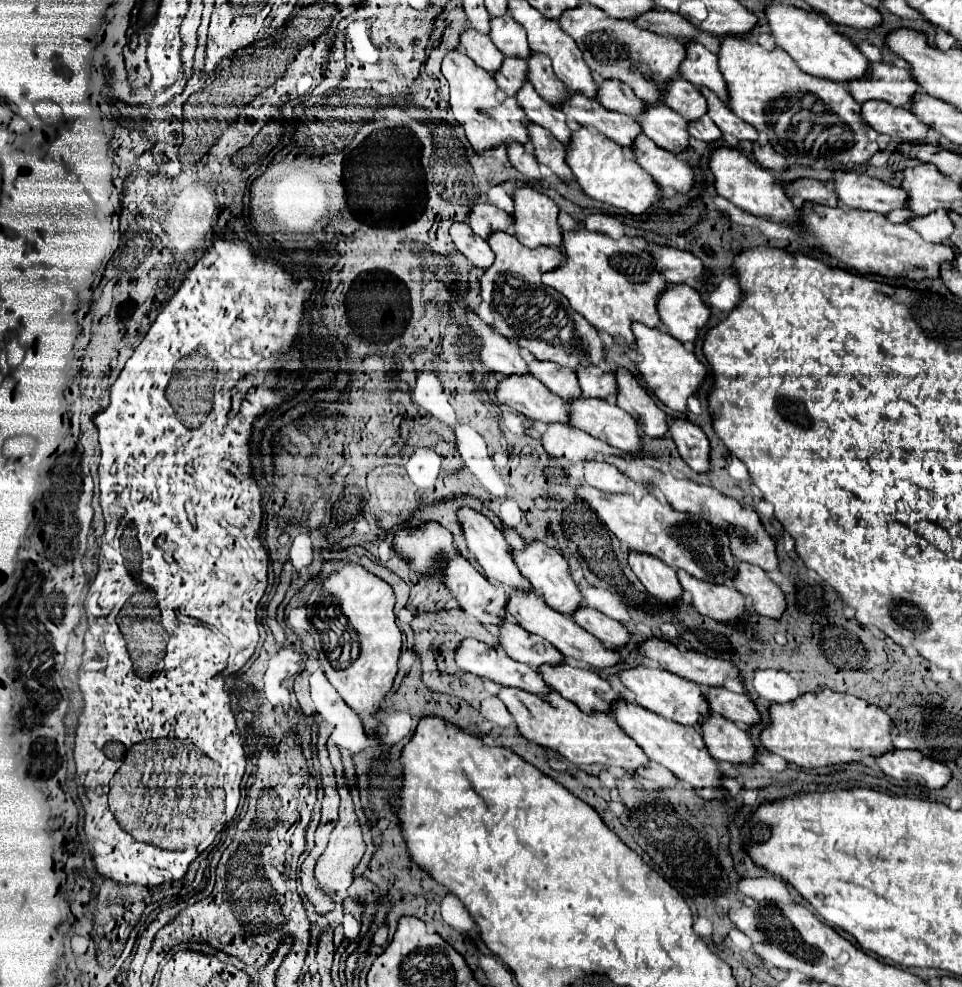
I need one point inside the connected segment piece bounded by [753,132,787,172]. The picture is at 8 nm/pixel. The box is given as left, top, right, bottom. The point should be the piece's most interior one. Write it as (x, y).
(762, 150)

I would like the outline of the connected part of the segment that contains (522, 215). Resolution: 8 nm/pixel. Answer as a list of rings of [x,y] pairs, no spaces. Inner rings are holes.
[[[519,188],[515,200],[515,238],[529,248],[555,246],[563,248],[563,230],[557,224],[559,206],[535,188]]]

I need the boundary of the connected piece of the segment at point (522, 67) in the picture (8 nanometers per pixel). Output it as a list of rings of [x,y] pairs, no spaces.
[[[505,58],[503,60],[503,70],[499,70],[499,74],[493,74],[493,78],[497,80],[497,86],[507,94],[507,96],[515,96],[521,86],[529,80],[527,78],[527,60],[523,58]]]

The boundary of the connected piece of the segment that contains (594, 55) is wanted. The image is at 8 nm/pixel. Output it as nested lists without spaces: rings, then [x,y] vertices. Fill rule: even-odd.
[[[583,2],[583,6],[575,10],[567,10],[563,18],[559,18],[561,30],[575,40],[579,50],[583,52],[585,64],[593,74],[605,80],[619,80],[627,84],[635,96],[649,104],[661,104],[663,88],[669,80],[679,76],[679,66],[687,56],[687,48],[683,42],[675,42],[671,38],[659,38],[659,34],[651,34],[627,20],[615,20],[607,16],[597,6]]]

